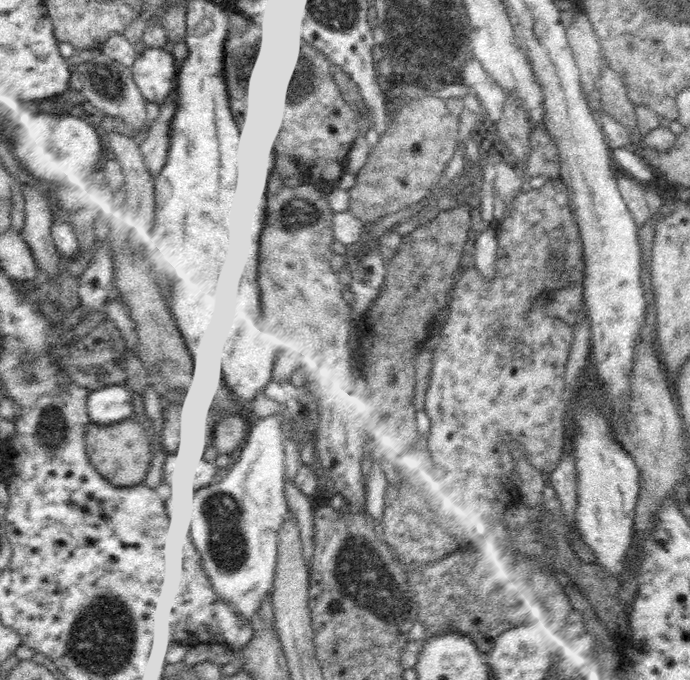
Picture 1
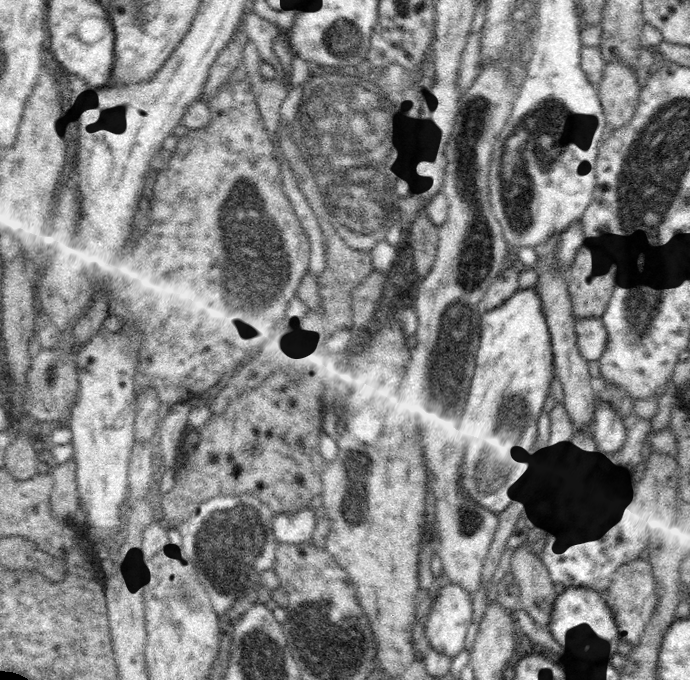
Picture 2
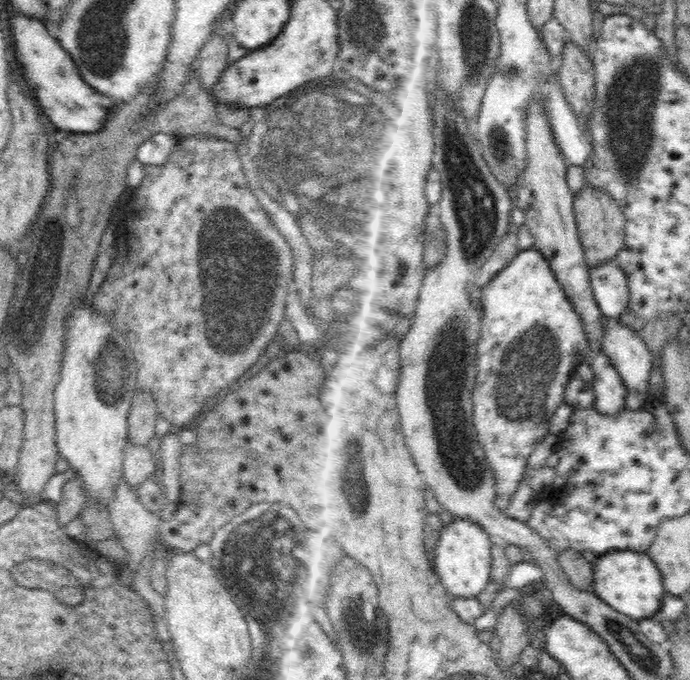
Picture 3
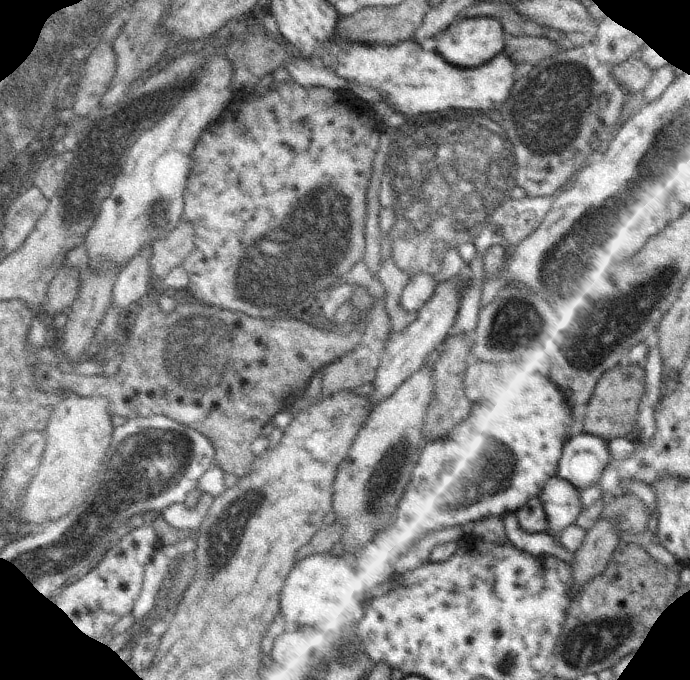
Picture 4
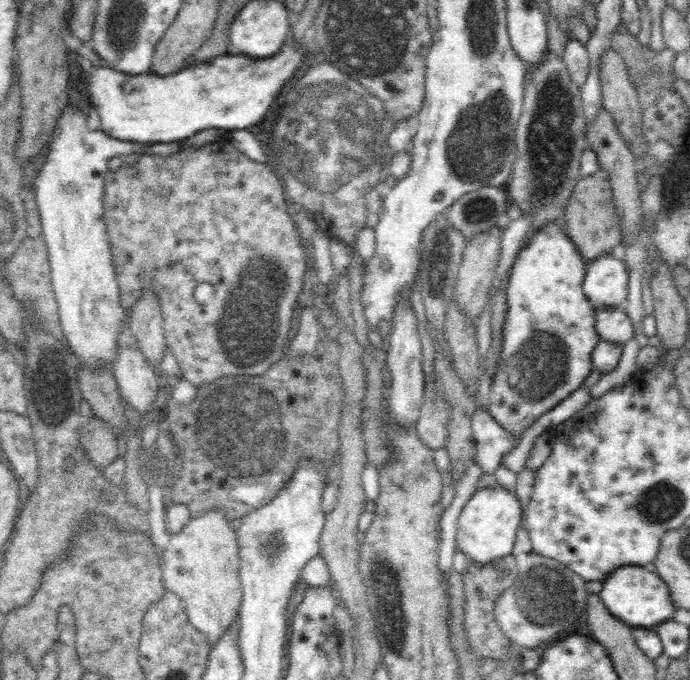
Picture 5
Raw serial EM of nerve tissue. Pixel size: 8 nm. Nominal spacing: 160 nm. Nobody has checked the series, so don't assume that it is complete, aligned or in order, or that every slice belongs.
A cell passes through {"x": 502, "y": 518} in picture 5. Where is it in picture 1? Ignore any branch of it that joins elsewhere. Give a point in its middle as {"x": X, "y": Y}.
{"x": 153, "y": 70}

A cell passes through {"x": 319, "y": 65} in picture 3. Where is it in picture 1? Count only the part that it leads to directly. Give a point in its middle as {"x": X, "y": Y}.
{"x": 450, "y": 674}

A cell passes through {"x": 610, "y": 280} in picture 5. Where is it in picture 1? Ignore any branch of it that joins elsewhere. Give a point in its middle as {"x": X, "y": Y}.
{"x": 107, "y": 405}

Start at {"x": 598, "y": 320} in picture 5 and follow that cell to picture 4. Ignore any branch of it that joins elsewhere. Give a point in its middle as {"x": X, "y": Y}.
{"x": 561, "y": 498}

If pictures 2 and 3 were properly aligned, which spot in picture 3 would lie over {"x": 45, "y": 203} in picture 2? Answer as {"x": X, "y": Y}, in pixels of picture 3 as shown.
{"x": 34, "y": 247}

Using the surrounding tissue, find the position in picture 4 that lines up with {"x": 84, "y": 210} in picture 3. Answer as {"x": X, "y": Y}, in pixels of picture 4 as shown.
{"x": 221, "y": 84}

